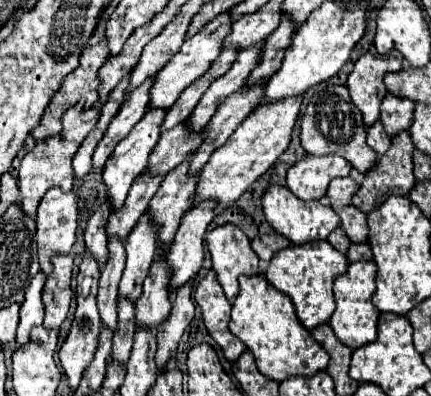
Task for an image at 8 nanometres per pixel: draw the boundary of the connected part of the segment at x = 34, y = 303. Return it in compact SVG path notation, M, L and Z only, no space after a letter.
M38 272L26 290L26 300L20 306L20 322L18 322L18 334L16 334L18 348L22 348L30 342L30 330L34 326L42 326L44 304L40 300L40 292L42 292L44 282L46 282L46 276L42 272Z

